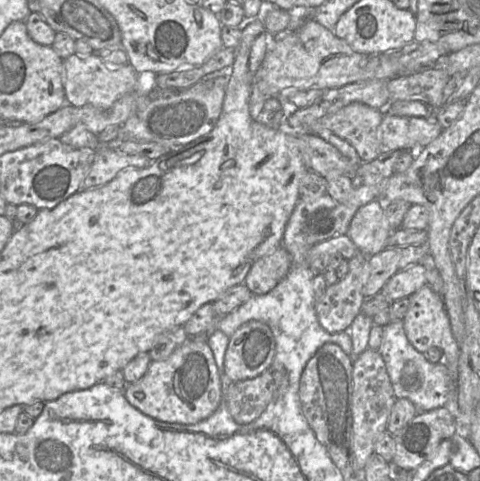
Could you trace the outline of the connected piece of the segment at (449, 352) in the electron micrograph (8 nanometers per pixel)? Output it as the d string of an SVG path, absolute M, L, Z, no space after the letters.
M425 285L410 295L408 299L408 310L403 318L403 325L407 339L412 346L422 354L432 347L441 349L444 355L441 358L440 363L447 366L451 374L455 376L455 382L457 382L460 349L459 344L452 333L443 297L433 291L428 285Z

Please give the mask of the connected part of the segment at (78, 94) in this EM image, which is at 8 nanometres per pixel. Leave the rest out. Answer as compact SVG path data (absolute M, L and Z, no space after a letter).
M93 53L90 55L73 54L64 59L63 66L66 105L74 107L91 105L107 109L124 95L136 91L138 72L129 63L123 66L110 66L97 53Z

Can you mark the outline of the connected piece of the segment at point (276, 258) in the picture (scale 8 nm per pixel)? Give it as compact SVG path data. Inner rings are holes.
M281 245L272 253L259 258L247 273L244 284L252 295L264 295L280 283L291 268L291 256Z

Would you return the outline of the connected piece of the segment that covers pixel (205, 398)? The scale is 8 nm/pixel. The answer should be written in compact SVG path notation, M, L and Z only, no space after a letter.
M207 334L203 335L195 335L195 336L189 336L179 347L177 347L174 352L167 357L164 360L161 361L151 361L147 372L145 375L138 381L129 383L126 385L126 388L124 390L124 396L128 403L137 411L142 413L143 415L147 416L150 419L157 420L159 422L164 422L168 424L183 424L183 425L189 425L189 424L195 424L202 420L207 419L210 417L217 408L221 405L221 403L224 401L224 389L225 389L225 381L226 379L220 375L216 361L214 359L214 355L212 353L212 350L210 349L208 343L207 343L208 337Z

